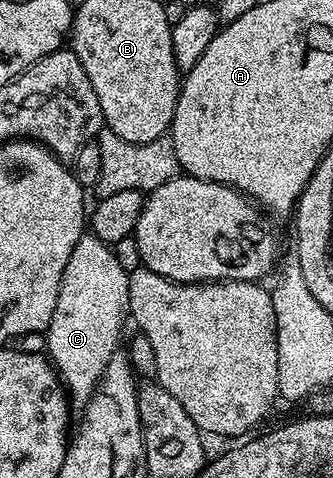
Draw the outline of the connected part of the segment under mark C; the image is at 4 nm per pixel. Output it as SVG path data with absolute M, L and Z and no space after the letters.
M92 233L82 235L71 257L67 257L55 313L47 328L47 355L74 404L86 403L97 388L107 358L105 338L109 335L109 307L126 306L128 279L129 272L115 261L112 246L99 241Z

